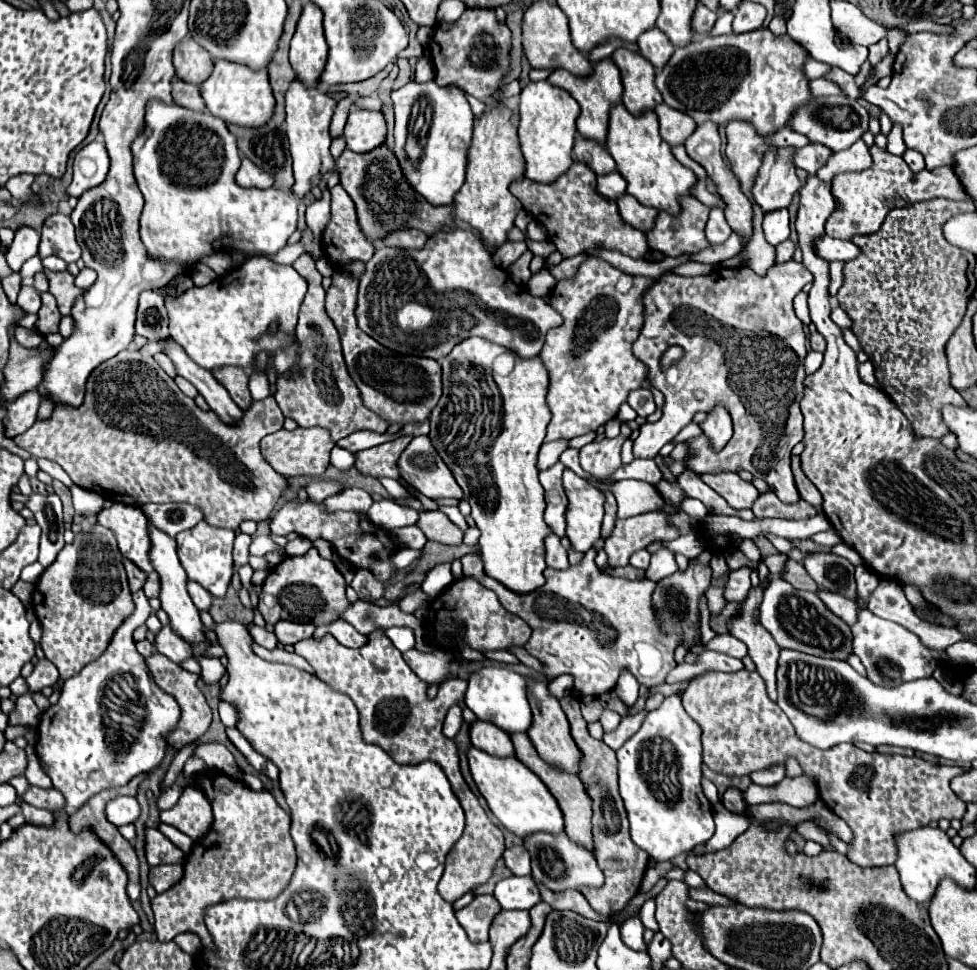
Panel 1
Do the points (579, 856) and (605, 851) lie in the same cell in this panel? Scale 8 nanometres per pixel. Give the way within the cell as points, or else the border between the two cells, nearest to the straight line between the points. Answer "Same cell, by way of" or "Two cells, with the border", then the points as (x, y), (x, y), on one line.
Two cells, with the border (577, 890), (579, 886), (599, 887), (603, 885), (604, 876), (602, 870), (598, 867), (597, 860), (595, 860), (595, 855), (593, 854), (593, 852)

